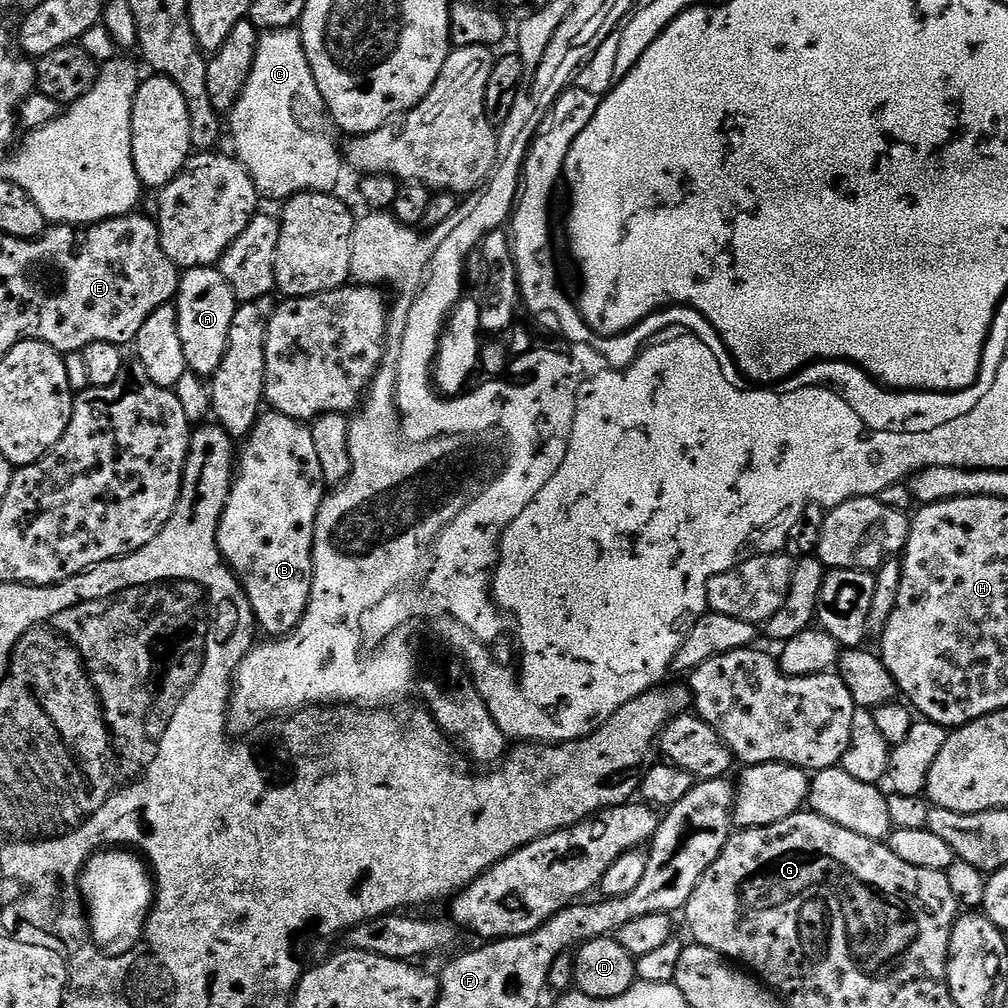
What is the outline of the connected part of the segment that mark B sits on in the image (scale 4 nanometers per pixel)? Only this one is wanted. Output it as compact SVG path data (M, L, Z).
M265 411L257 420L256 425L252 428L252 432L243 441L244 449L238 452L238 467L234 472L232 489L228 495L228 501L224 507L224 513L220 519L220 524L216 528L216 541L220 547L220 556L224 559L225 564L232 569L237 580L240 581L244 592L248 596L248 601L252 607L252 615L255 623L265 633L268 638L283 638L289 636L298 626L298 622L304 617L304 611L308 605L310 598L310 590L312 589L312 547L314 546L314 526L318 518L318 510L322 506L326 495L326 485L324 483L324 475L322 474L322 466L318 466L318 450L314 446L314 438L312 437L311 427L307 423L290 418L281 412Z

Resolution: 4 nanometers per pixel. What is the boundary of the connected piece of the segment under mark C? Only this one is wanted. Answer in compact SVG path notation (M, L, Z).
M283 28L282 30L274 30L273 32L265 32L260 37L258 42L258 48L254 54L254 66L250 70L250 76L246 78L246 86L242 86L242 94L238 98L238 102L232 107L230 113L230 119L232 119L232 144L234 149L234 155L239 160L240 165L243 166L250 174L250 178L254 182L257 192L261 197L267 198L268 196L272 200L277 202L283 202L289 200L292 196L297 196L303 192L331 192L335 193L336 183L340 180L340 160L342 164L342 152L336 149L336 144L327 136L324 132L315 132L312 128L307 128L306 125L300 121L300 112L296 107L299 106L300 100L314 100L314 102L320 100L320 91L318 86L314 82L314 74L310 70L310 62L306 58L304 53L304 43L300 37L299 31L296 28Z

